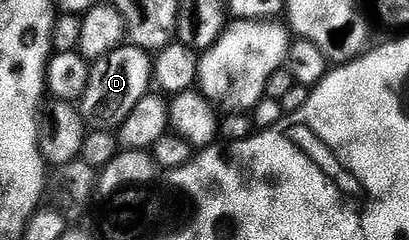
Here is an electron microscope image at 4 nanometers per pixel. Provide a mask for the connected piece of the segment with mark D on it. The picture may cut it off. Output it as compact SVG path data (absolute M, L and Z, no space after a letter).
M122 43L121 47L92 61L87 86L76 105L77 113L86 129L116 133L121 124L127 122L127 114L131 114L131 110L139 104L142 97L150 93L153 83L153 60L150 53L131 43Z

